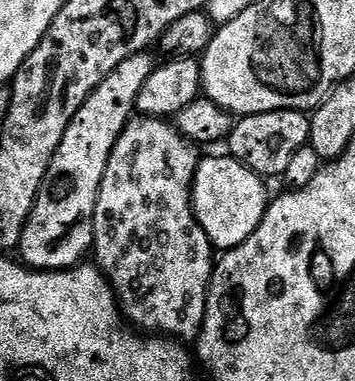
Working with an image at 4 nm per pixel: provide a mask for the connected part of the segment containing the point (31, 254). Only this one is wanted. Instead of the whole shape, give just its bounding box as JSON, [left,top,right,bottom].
[19,53,155,271]

